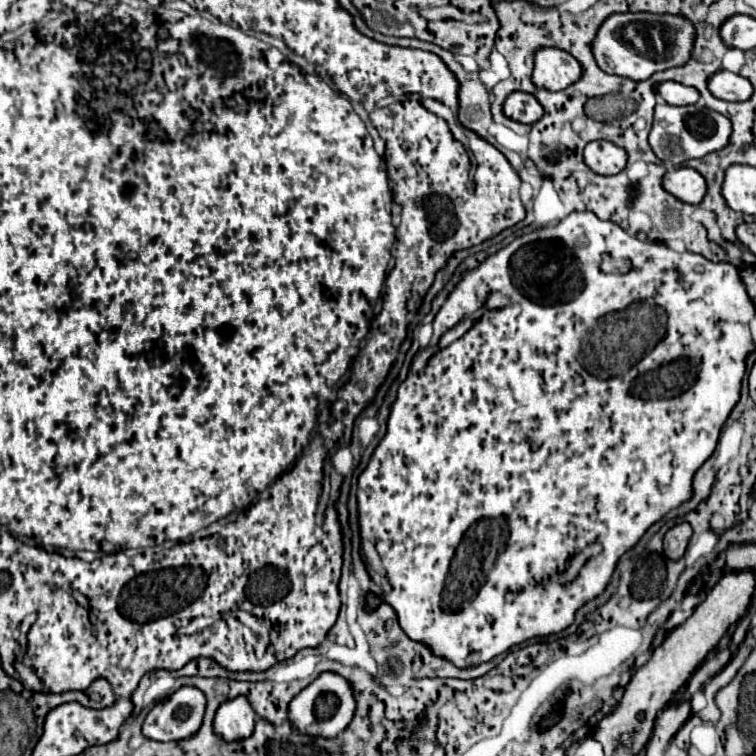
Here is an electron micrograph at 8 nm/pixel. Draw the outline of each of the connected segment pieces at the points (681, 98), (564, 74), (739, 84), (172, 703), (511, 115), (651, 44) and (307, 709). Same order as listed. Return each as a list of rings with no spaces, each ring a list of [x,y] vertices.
[[[664,81],[658,85],[658,95],[668,105],[694,105],[698,101],[698,91],[694,87],[680,85],[676,81]]]
[[[542,47],[534,53],[532,83],[538,89],[562,91],[570,83],[578,81],[580,73],[582,73],[580,63],[562,49]]]
[[[720,69],[708,77],[708,89],[714,97],[724,101],[746,101],[752,95],[750,81],[726,69]]]
[[[180,687],[168,699],[160,701],[146,715],[146,719],[142,723],[142,733],[148,739],[154,739],[154,741],[176,741],[176,739],[192,737],[200,729],[200,725],[202,725],[204,707],[206,707],[206,697],[202,695],[200,689],[196,689],[196,687]]]
[[[514,91],[504,101],[504,115],[516,123],[532,125],[542,117],[542,113],[544,113],[544,109],[536,101],[536,97],[530,93],[524,93],[524,91]]]
[[[614,13],[598,29],[592,41],[592,55],[604,73],[630,77],[634,81],[648,79],[656,71],[676,67],[690,59],[694,27],[680,15],[654,13]]]
[[[324,671],[320,673],[308,687],[304,687],[290,703],[288,715],[290,723],[296,731],[302,731],[304,735],[318,735],[318,737],[336,737],[340,735],[352,721],[356,711],[356,699],[354,691],[348,679],[344,679],[338,673]]]

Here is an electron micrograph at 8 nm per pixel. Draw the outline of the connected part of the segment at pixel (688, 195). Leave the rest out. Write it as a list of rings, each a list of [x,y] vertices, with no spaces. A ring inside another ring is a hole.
[[[678,167],[664,175],[662,187],[684,203],[698,205],[706,193],[706,181],[692,167]]]

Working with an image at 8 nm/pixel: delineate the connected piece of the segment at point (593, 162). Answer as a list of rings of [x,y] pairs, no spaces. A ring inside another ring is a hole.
[[[592,141],[584,149],[584,163],[598,175],[616,175],[626,167],[626,151],[610,141]]]

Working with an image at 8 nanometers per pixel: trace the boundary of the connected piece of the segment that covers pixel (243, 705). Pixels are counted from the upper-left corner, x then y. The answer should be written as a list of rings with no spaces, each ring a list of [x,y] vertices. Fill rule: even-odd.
[[[238,695],[234,699],[224,701],[214,717],[214,731],[226,739],[244,739],[254,729],[256,711],[252,709],[250,701],[244,695]]]

